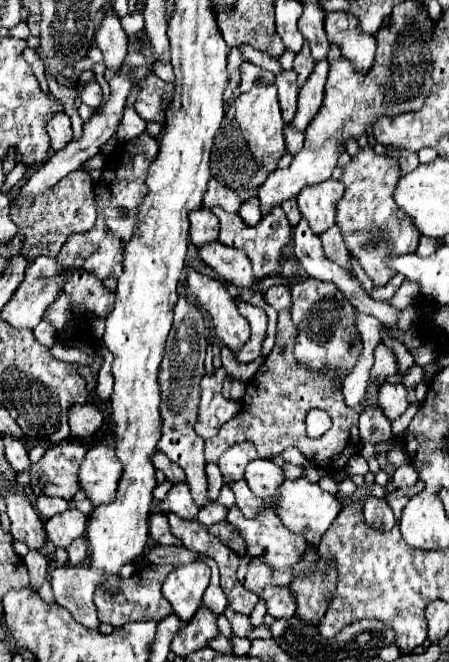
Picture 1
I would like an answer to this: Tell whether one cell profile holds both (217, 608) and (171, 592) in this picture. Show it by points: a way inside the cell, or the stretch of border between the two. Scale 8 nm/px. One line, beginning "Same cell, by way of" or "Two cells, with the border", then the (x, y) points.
Two cells, with the border (203, 605), (202, 598), (210, 583), (210, 567), (205, 563)

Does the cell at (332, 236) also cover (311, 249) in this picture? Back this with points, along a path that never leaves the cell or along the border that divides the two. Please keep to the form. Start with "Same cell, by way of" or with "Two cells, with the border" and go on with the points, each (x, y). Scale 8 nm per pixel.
Two cells, with the border (319, 235), (322, 241), (322, 248), (324, 249), (325, 255), (329, 257), (331, 261), (336, 261), (337, 265), (344, 266), (344, 268), (350, 270)

